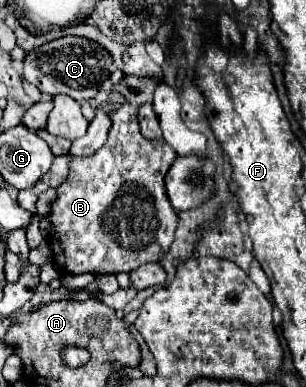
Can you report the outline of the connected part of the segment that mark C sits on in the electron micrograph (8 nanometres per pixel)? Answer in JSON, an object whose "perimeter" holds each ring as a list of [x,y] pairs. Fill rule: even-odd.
{"perimeter":[[[62,36],[58,40],[42,44],[38,52],[36,50],[28,52],[24,58],[22,76],[30,84],[38,86],[42,94],[48,94],[48,96],[66,94],[82,104],[96,96],[96,92],[100,90],[100,84],[110,74],[110,66],[112,66],[112,56],[100,44],[80,36]]]}

